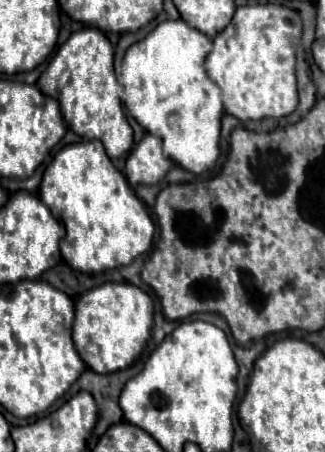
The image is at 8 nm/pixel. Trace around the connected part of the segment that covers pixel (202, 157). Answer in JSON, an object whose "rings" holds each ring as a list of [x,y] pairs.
{"rings":[[[183,19],[163,21],[145,39],[133,43],[127,49],[121,73],[121,83],[125,89],[125,107],[129,109],[129,113],[139,121],[145,131],[157,133],[157,137],[163,139],[165,153],[169,153],[173,161],[177,161],[183,169],[195,175],[213,169],[219,157],[223,101],[221,89],[205,73],[205,57],[209,55],[209,51],[211,39],[205,33],[189,27]]]}

